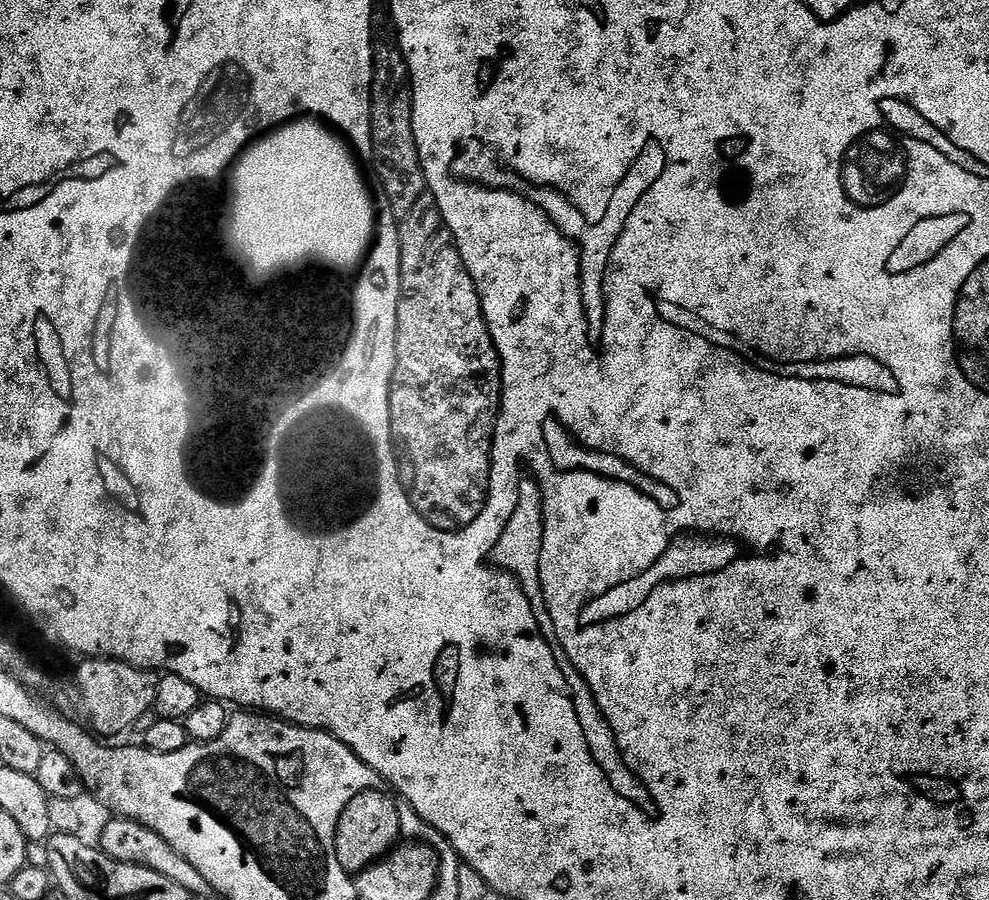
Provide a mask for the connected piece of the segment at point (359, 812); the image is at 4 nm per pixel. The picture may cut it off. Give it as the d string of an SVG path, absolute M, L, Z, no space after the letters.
M369 788L352 798L339 816L338 829L335 831L335 854L342 868L351 876L386 856L401 839L399 805L390 794L389 796L375 788Z

